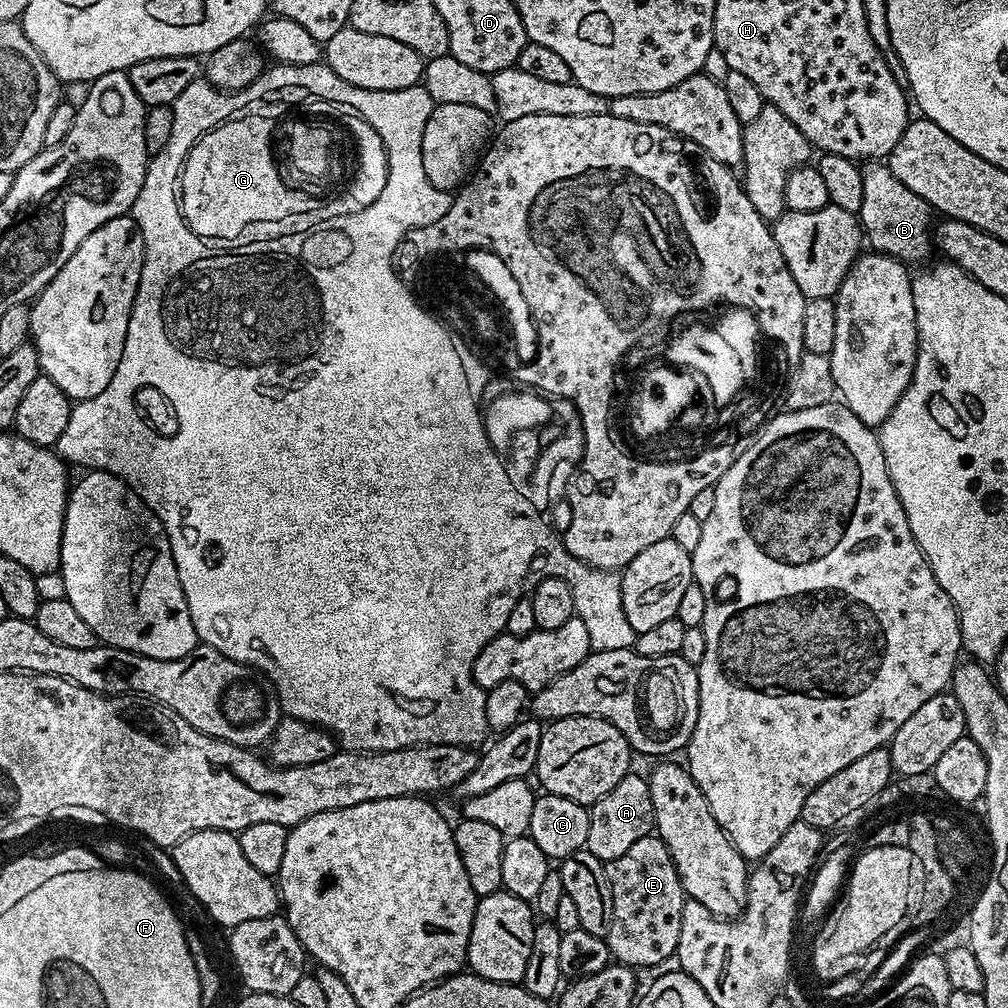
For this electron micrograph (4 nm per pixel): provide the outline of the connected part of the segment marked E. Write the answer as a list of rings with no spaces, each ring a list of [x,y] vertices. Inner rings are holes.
[[[643,836],[621,857],[607,861],[604,869],[614,898],[614,922],[610,922],[610,934],[606,937],[612,960],[633,970],[643,970],[675,956],[686,897],[678,870],[660,837]]]

